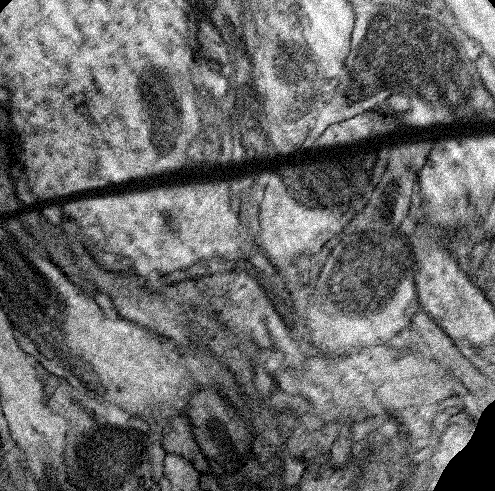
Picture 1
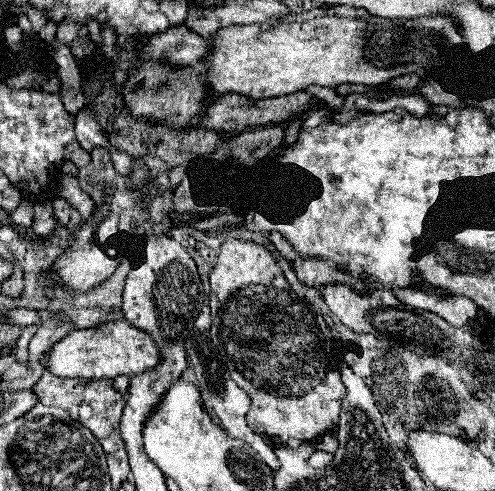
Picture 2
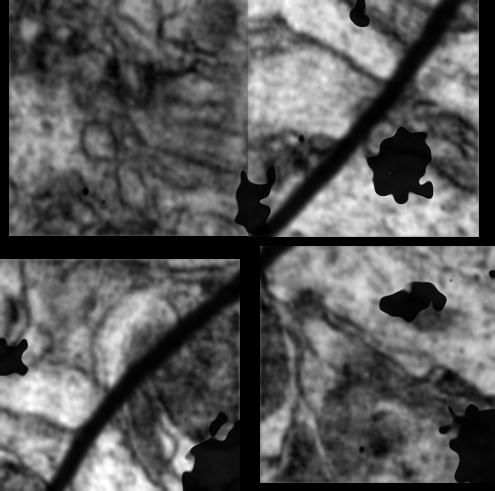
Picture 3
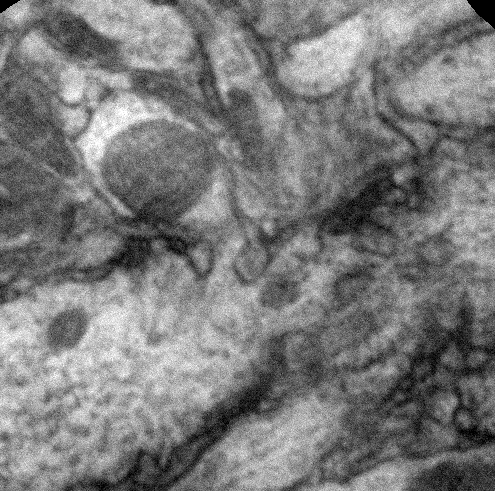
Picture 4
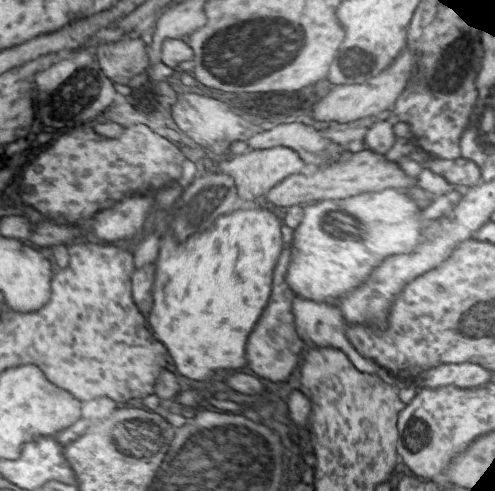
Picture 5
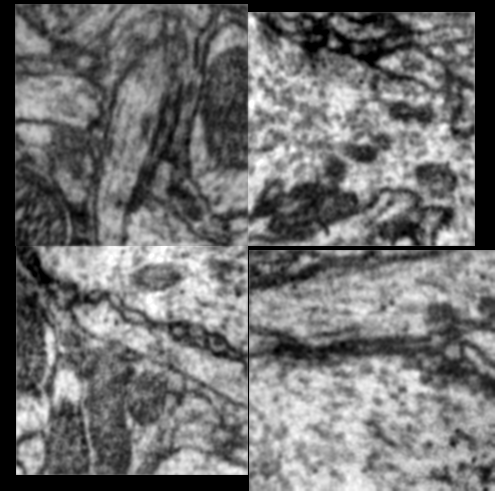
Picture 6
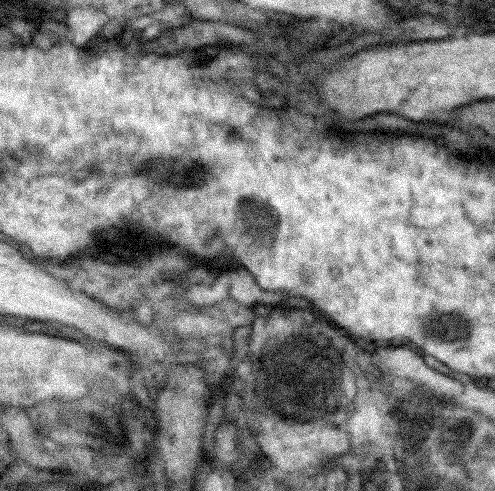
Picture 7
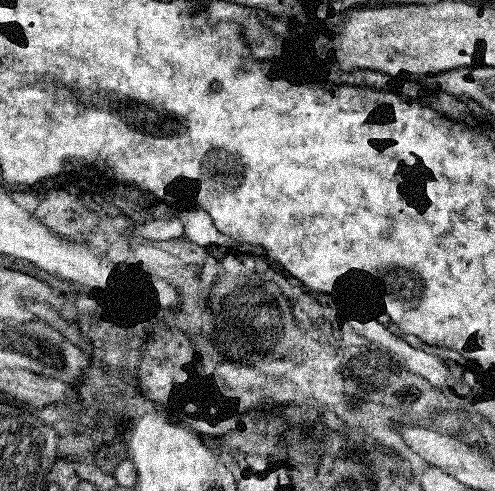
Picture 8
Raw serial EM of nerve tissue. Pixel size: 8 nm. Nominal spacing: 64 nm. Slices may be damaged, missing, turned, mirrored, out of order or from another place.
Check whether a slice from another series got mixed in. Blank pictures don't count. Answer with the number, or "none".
5

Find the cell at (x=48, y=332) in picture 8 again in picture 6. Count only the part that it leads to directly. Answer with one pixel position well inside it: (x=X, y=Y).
(x=42, y=135)

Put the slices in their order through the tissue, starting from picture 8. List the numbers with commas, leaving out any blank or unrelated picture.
8, 7, 6, 4, 3, 2, 1

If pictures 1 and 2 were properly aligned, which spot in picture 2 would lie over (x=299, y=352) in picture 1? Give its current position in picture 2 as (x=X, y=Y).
(x=157, y=211)

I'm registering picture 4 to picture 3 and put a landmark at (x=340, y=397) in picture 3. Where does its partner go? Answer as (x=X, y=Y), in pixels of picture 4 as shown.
(x=65, y=215)

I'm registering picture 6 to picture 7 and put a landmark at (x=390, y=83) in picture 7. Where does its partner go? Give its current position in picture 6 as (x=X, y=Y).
(x=353, y=307)

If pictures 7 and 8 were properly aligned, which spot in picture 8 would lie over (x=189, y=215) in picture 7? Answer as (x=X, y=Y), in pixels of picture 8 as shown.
(x=155, y=161)

